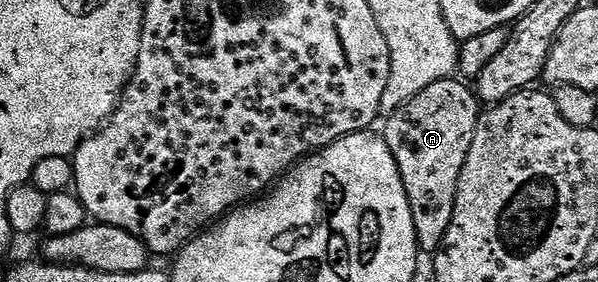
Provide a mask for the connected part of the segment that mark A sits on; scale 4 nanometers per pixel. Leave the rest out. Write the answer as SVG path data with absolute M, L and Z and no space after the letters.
M451 77L428 85L385 120L384 138L406 186L418 245L423 252L437 251L448 233L448 225L452 225L456 189L466 154L476 137L479 114L480 100L475 88L461 78Z

